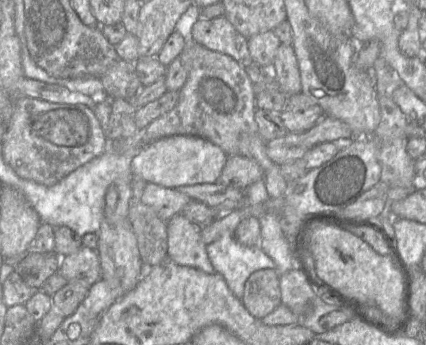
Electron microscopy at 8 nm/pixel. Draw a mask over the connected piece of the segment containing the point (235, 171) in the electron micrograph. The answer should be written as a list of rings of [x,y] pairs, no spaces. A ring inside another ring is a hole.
[[[229,156],[221,176],[215,184],[246,189],[253,183],[262,180],[261,167],[244,156]]]

